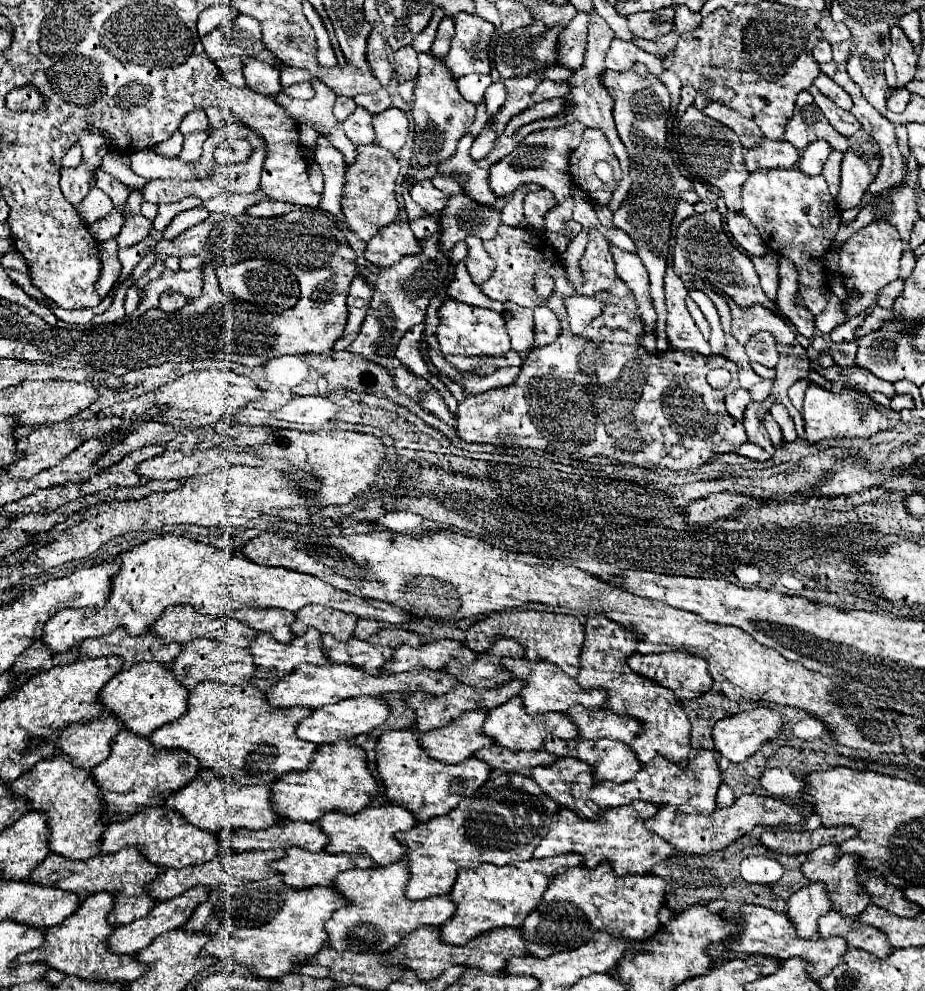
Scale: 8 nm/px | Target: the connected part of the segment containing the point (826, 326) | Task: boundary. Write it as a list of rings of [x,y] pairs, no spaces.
[[[829,293],[829,303],[827,303],[827,309],[825,313],[821,313],[817,319],[815,319],[815,325],[817,325],[817,331],[823,333],[823,335],[829,335],[835,327],[843,325],[847,321],[845,313],[843,313],[843,307],[841,307],[841,301],[831,293]]]

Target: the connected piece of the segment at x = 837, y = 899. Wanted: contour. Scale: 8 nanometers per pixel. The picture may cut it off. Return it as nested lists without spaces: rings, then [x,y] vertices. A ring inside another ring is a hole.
[[[823,845],[823,847],[811,851],[807,855],[805,863],[799,865],[799,869],[809,881],[813,881],[813,883],[819,881],[827,887],[827,893],[829,893],[829,899],[831,899],[831,909],[835,909],[841,915],[855,917],[857,913],[861,913],[869,905],[865,889],[857,883],[857,863],[859,863],[859,859],[855,855],[843,855],[839,861],[835,861],[835,855],[837,855],[835,845]]]

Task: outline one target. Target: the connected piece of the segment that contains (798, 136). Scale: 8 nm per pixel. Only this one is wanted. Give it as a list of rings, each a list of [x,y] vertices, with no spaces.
[[[803,91],[797,95],[797,105],[795,105],[795,115],[789,119],[785,127],[785,141],[789,141],[797,149],[805,149],[809,143],[825,139],[831,149],[835,151],[847,151],[849,149],[849,139],[841,137],[829,121],[819,113],[819,107],[815,105],[813,97]]]

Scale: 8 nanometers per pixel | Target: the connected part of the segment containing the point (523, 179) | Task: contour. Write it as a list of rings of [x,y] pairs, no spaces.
[[[580,122],[567,124],[559,129],[547,129],[547,131],[537,131],[527,135],[517,147],[515,151],[501,159],[497,165],[490,168],[489,185],[497,197],[511,197],[511,193],[525,185],[525,183],[535,183],[547,191],[551,191],[555,195],[557,203],[563,203],[573,189],[573,181],[571,175],[567,171],[569,165],[569,155],[571,151],[579,145],[581,137],[586,127]]]

